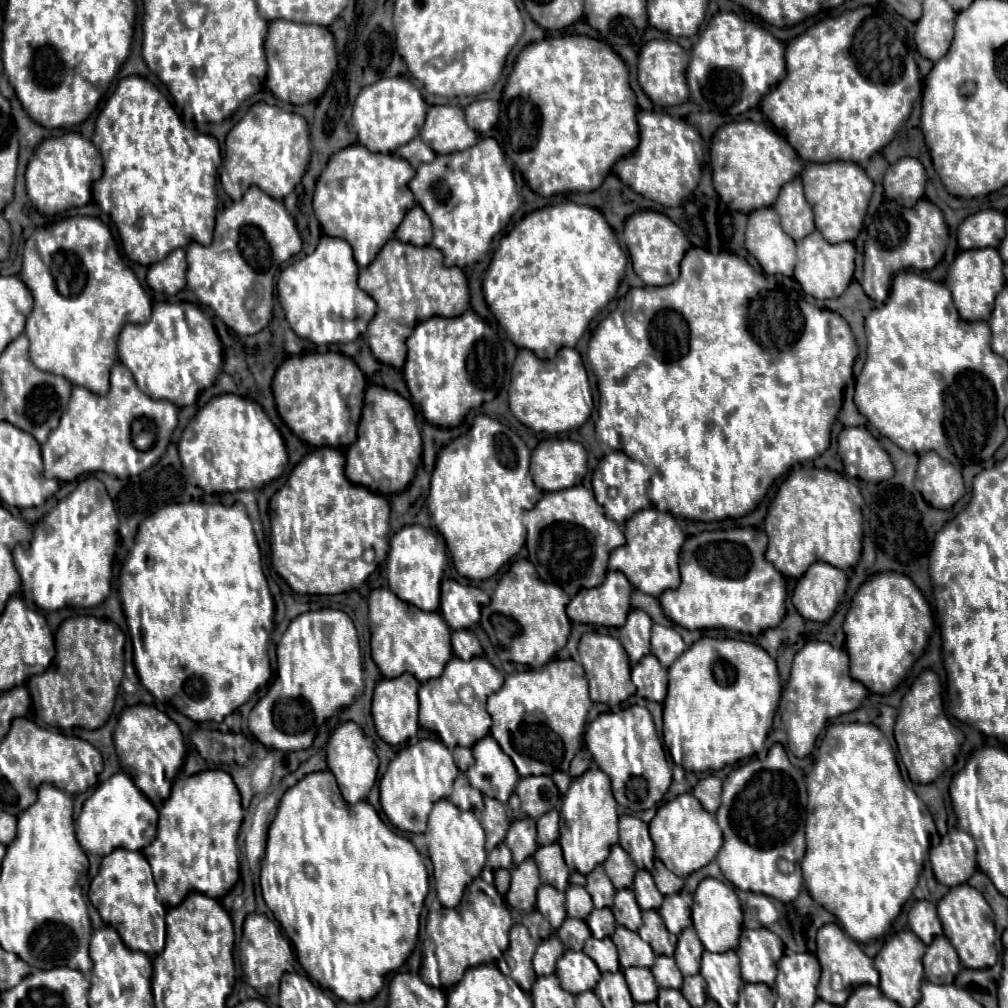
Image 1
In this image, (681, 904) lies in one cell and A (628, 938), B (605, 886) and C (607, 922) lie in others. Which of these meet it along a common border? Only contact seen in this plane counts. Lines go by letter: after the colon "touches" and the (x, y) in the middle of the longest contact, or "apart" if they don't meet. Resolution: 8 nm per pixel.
A: apart
B: apart
C: apart

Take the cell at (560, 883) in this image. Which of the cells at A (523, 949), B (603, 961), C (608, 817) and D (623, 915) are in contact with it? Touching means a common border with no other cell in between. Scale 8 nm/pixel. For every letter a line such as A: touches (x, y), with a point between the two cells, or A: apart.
A: apart
B: apart
C: touches (562, 850)
D: apart

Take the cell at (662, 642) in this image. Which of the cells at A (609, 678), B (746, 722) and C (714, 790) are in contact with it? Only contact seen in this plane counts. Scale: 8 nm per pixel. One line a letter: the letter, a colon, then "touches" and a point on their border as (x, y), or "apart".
A: apart
B: touches (677, 658)
C: apart

